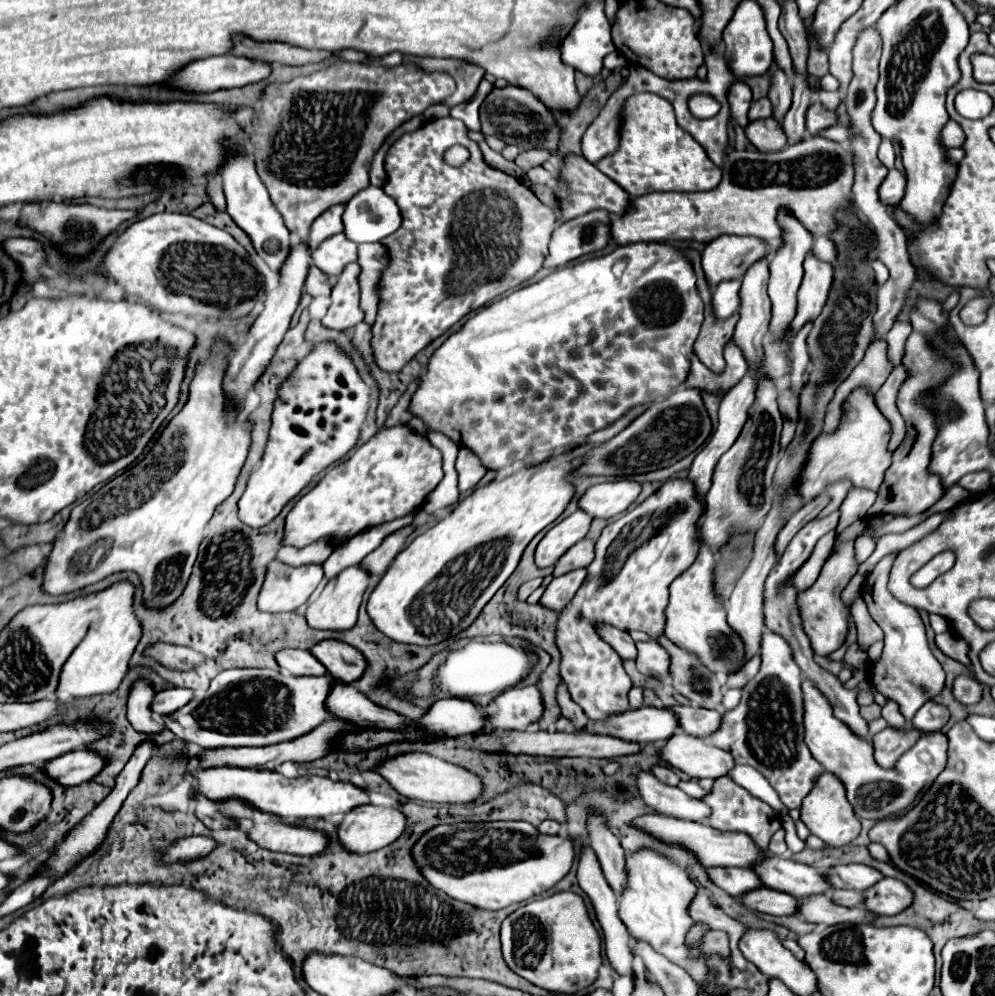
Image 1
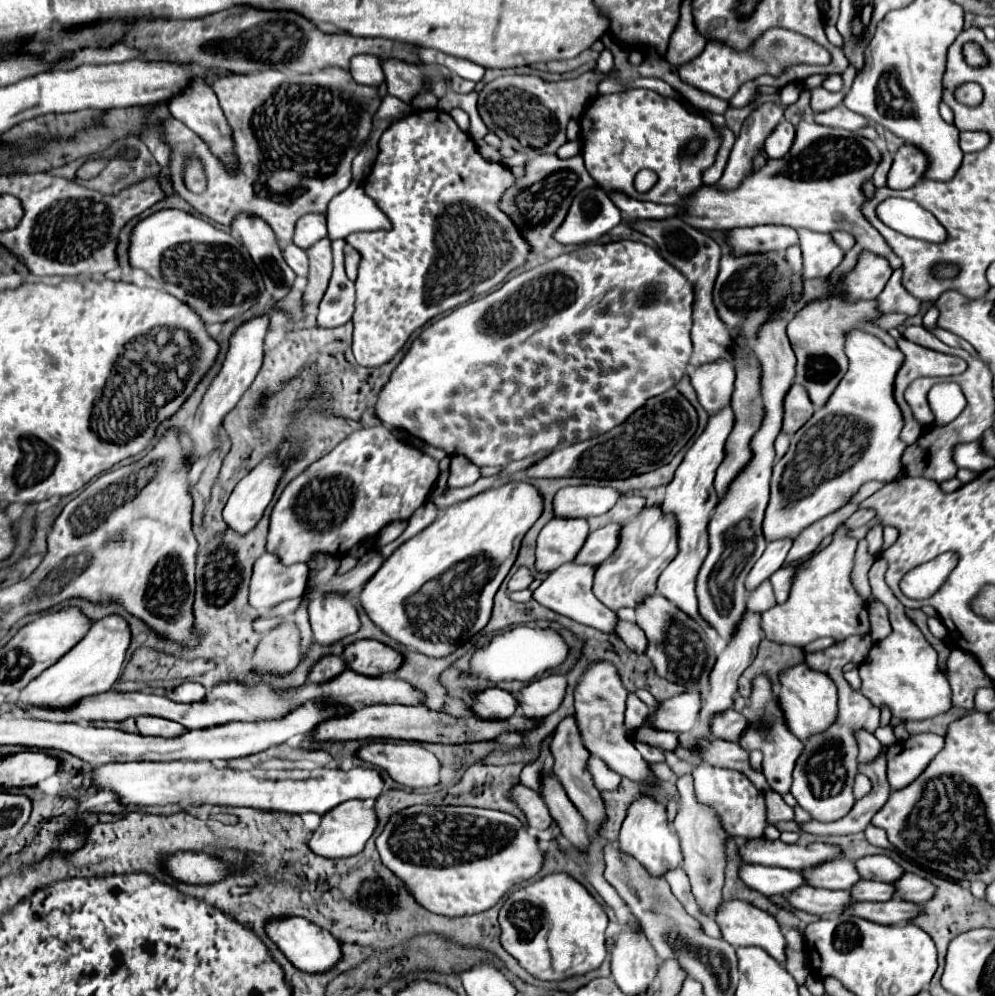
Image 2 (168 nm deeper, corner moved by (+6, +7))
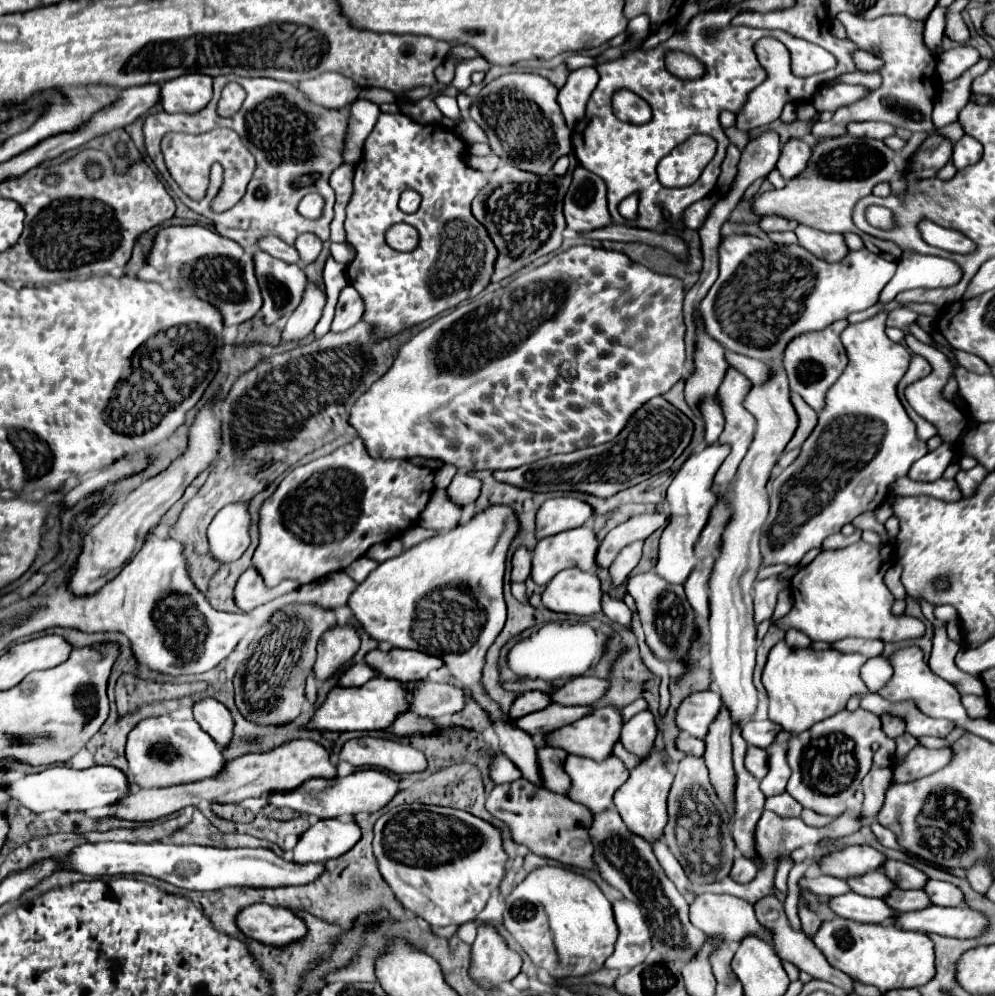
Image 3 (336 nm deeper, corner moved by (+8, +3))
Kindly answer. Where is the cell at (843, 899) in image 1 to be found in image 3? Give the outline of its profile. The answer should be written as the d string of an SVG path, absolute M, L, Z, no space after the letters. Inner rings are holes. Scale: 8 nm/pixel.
M896 889L894 893L890 893L884 899L892 909L896 909L898 913L908 913L908 911L920 911L926 909L928 905L932 905L930 897L924 893L924 889L920 891L902 891Z

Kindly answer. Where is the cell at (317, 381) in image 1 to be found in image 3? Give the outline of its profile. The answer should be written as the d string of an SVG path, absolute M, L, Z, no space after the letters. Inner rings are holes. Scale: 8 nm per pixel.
M232 503L220 509L214 521L208 527L208 545L210 557L216 563L232 563L242 557L242 553L250 545L248 535L250 515L246 503Z

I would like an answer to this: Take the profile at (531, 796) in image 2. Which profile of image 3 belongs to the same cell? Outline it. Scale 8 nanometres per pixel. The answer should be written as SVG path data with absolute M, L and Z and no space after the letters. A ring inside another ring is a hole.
M520 777L512 783L494 785L486 799L486 811L508 825L514 843L528 847L532 853L556 859L570 867L596 869L592 861L592 843L588 837L588 827L592 823L592 813L560 793L552 793L542 785L532 785L528 779Z

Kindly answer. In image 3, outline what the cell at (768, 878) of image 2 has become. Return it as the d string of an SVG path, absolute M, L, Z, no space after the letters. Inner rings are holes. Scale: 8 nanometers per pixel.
M822 875L816 879L800 879L800 887L820 897L836 897L836 895L844 895L852 891L848 889L848 883L844 879L836 879L832 875Z

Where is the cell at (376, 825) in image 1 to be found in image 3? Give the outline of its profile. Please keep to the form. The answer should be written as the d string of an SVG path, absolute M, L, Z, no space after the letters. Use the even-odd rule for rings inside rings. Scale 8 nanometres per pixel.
M320 819L304 831L292 849L294 863L320 863L350 851L360 839L360 827L354 821Z

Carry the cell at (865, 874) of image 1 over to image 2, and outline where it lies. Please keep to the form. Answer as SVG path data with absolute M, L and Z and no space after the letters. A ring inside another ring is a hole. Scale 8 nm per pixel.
M868 855L868 857L856 859L854 863L862 879L892 883L904 873L904 869L898 863L894 863L890 857L884 857L884 855Z

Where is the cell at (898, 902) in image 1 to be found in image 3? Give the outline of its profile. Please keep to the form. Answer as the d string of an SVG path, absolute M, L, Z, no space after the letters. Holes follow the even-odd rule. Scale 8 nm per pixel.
M928 881L928 885L924 887L926 893L930 895L934 905L942 905L942 907L960 907L964 903L964 893L960 893L960 889L952 883L946 881Z

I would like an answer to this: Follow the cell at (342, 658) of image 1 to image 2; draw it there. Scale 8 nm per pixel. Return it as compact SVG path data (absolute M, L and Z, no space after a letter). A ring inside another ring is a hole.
M362 639L346 645L342 659L346 661L348 669L370 677L396 671L400 667L398 659L402 663L402 655L398 651L372 639Z

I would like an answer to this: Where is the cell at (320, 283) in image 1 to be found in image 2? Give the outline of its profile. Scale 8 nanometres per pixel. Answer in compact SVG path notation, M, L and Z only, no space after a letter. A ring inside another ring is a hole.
M294 243L292 245L286 245L284 257L286 257L286 263L292 267L292 271L296 275L302 275L302 277L308 275L308 257L306 257L306 251L304 249L296 247Z

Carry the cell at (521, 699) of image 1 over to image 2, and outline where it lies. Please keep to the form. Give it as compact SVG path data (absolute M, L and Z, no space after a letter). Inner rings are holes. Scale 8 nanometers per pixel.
M548 675L542 679L534 679L526 687L520 689L516 715L520 717L546 717L558 709L566 691L564 675Z

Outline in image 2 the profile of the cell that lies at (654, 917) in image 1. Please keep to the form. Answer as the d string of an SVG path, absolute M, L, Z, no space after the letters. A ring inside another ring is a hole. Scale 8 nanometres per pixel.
M642 797L630 805L628 815L620 829L620 851L628 857L634 857L654 877L662 877L666 871L682 865L680 841L674 835L674 831L668 829L664 805L654 803L652 799L646 799L646 797Z

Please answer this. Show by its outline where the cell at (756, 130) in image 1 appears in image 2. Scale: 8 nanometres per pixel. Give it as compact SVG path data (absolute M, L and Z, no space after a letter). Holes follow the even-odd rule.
M782 119L778 123L778 127L774 129L774 133L770 133L770 137L766 137L764 151L766 151L768 157L780 159L780 157L784 157L788 153L792 141L794 141L794 125Z

